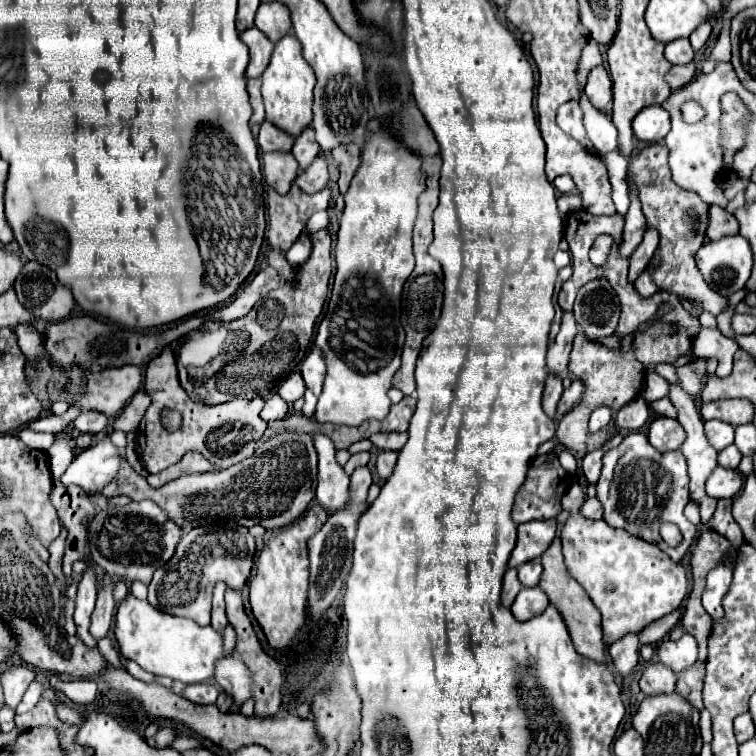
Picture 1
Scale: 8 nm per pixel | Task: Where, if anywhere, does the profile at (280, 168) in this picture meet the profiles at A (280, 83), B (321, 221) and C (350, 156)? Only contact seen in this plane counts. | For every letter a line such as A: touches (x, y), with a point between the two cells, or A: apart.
A: apart
B: apart
C: apart

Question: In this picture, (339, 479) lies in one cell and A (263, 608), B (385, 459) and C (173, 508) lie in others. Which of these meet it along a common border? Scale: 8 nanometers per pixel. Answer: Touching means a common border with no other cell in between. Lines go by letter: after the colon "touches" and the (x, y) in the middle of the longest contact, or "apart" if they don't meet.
A: touches (322, 506)
B: apart
C: touches (317, 467)

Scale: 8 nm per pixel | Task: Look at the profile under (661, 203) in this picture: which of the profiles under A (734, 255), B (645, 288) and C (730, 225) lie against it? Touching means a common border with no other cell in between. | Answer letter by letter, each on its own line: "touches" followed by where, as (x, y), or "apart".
A: touches (703, 275)
B: touches (655, 272)
C: touches (707, 223)

